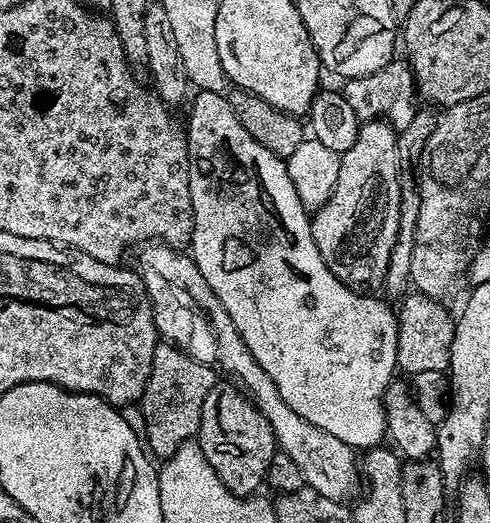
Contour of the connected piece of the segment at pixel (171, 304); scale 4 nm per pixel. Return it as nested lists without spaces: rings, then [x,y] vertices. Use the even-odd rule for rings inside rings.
[[[155,242],[140,252],[143,253],[139,256],[137,271],[145,282],[145,290],[151,299],[155,329],[159,331],[160,337],[166,343],[182,348],[191,359],[214,366],[222,375],[224,372],[227,375],[224,377],[235,382],[243,380],[242,387],[246,395],[263,411],[273,430],[278,451],[289,454],[289,458],[297,462],[306,487],[317,490],[317,494],[325,494],[325,498],[350,501],[355,487],[357,492],[361,484],[361,468],[357,463],[356,449],[341,442],[341,438],[333,438],[333,434],[303,420],[301,414],[294,412],[283,401],[265,370],[261,370],[245,346],[237,326],[233,326],[233,318],[229,318],[225,306],[221,306],[219,299],[211,293],[209,282],[205,282],[201,270],[186,251]]]

